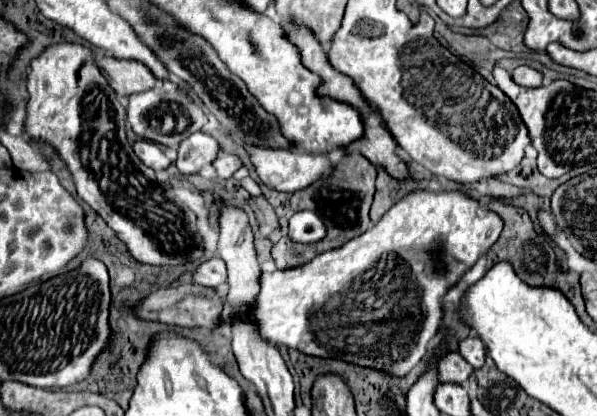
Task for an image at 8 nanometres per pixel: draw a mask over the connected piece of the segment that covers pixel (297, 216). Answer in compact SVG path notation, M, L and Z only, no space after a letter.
M312 210L298 211L289 220L289 236L295 242L319 242L325 235L324 222Z

